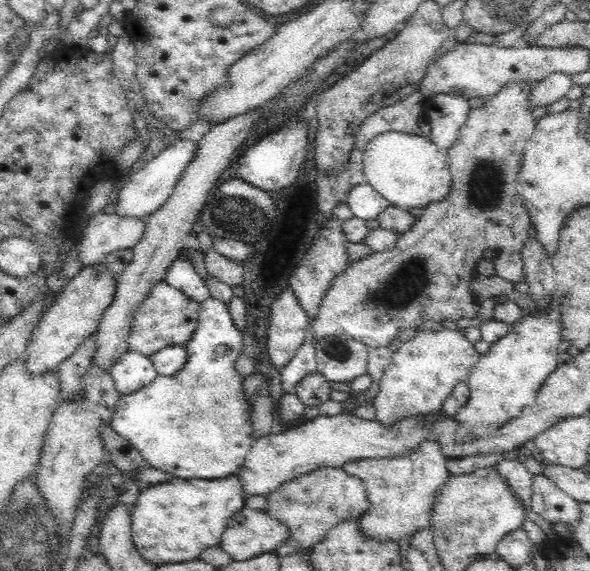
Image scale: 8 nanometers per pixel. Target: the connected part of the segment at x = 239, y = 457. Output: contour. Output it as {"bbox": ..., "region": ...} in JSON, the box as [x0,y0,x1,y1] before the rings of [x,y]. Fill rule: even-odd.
{"bbox":[109,297,256,480],"region":[[[207,297],[201,302],[199,324],[186,348],[188,358],[177,374],[158,374],[149,386],[121,395],[109,424],[141,453],[149,466],[161,472],[185,480],[224,479],[238,472],[256,441],[251,433],[251,404],[243,389],[243,378],[235,369],[237,358],[243,350],[243,336],[233,323],[226,302],[215,297]]]}

